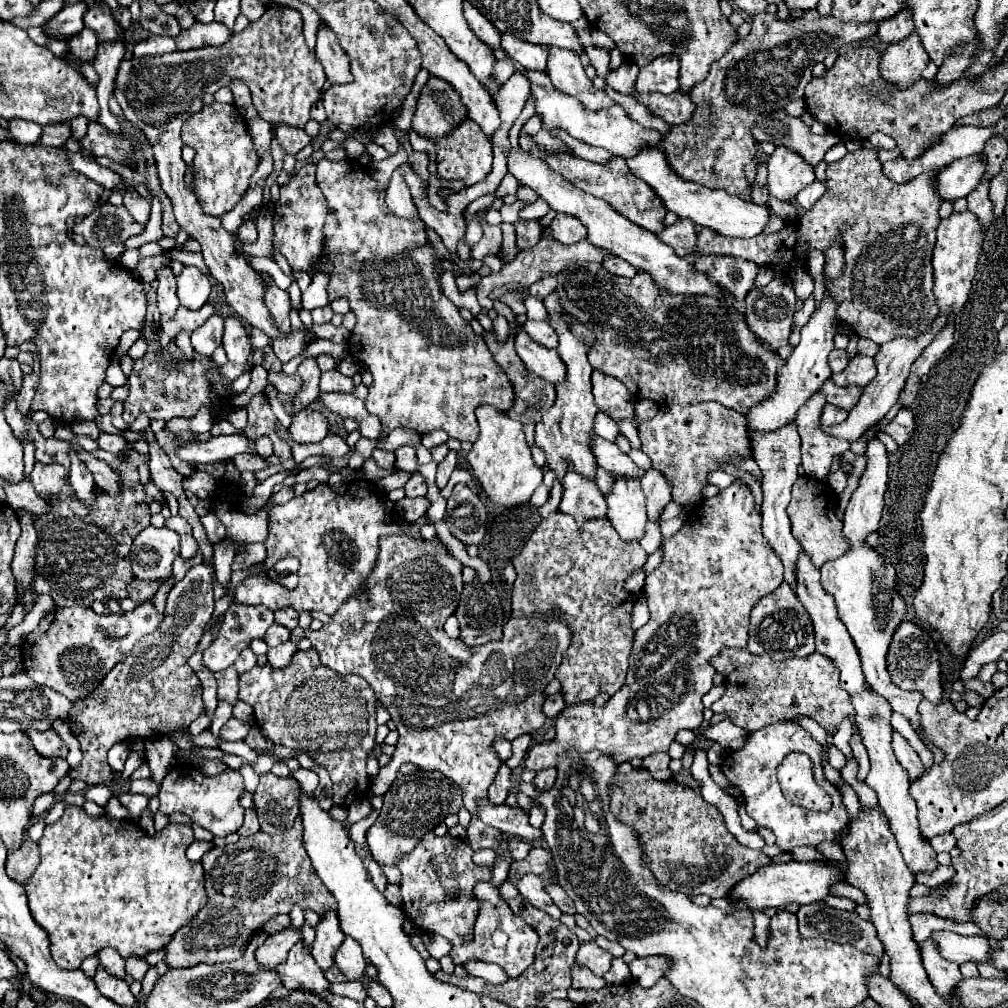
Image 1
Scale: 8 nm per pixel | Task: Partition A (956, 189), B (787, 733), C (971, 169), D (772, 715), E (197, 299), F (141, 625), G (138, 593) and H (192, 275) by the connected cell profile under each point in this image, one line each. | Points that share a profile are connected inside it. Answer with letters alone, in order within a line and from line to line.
A C
B
D
E H
F
G

